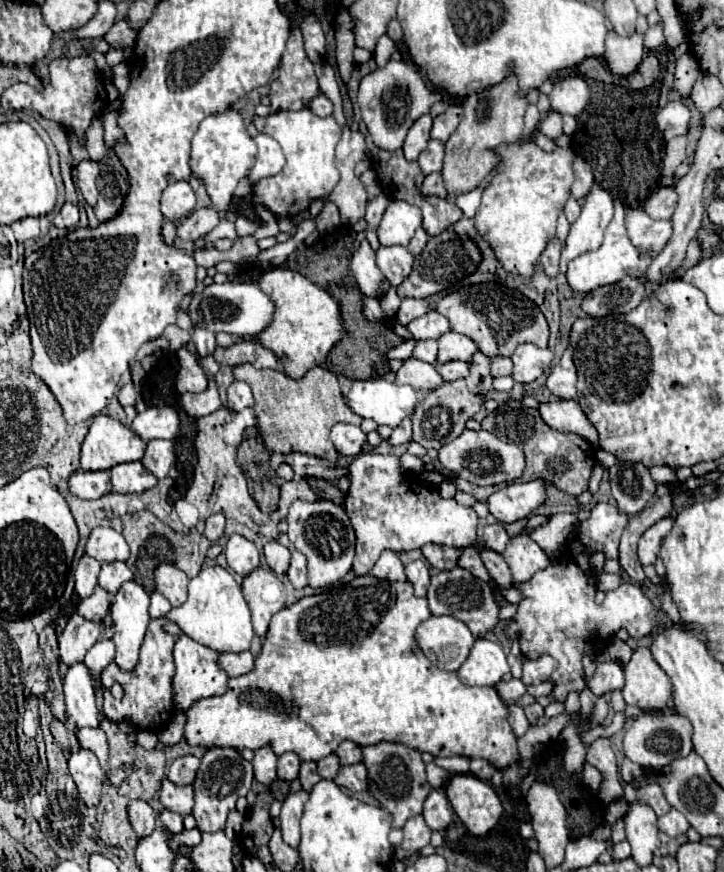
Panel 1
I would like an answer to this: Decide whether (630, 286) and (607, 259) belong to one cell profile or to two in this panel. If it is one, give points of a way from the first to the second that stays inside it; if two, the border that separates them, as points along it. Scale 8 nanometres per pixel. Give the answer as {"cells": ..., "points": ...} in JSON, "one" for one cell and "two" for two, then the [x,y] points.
{"cells":"two","points":[[584,295],[598,287],[617,283],[626,275],[639,278],[644,277]]}

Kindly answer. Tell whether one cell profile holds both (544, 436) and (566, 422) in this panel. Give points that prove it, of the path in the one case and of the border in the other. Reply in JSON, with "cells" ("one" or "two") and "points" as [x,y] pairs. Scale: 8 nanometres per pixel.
{"cells":"two","points":[[537,409],[546,425],[549,425],[552,429],[562,433],[580,435],[580,437],[583,437],[597,448]]}

